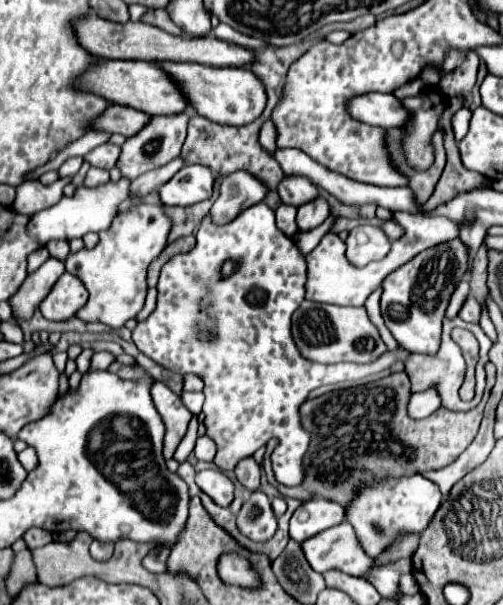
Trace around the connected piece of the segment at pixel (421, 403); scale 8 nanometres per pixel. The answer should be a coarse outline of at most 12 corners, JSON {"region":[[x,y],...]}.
{"region":[[437,392],[413,394],[409,416],[427,418],[441,406]]}

